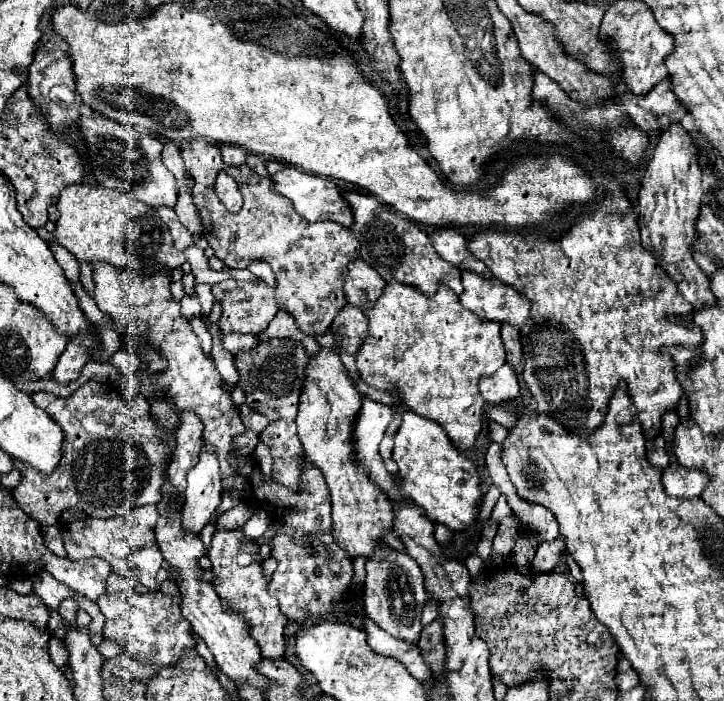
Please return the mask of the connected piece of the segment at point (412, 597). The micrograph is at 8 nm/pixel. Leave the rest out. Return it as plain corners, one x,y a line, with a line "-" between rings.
384,540
378,542
376,552
366,562
366,580
362,594
366,616
390,636
398,636
404,640
418,640
422,624
422,608
428,600
424,590
424,576
412,558
404,558
404,552
390,548

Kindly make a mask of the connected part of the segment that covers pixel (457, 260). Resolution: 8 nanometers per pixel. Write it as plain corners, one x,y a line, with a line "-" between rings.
440,228
430,236
432,246
438,250
438,254
448,260
450,264
462,264
470,258
470,252
466,248
464,236
454,228

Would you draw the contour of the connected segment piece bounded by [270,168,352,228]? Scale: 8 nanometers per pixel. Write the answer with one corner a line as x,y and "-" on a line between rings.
280,170
274,176
270,176
274,182
274,190
282,196
286,196
288,200
292,200
294,208
298,210
300,216
308,218
308,222
338,222
342,226
352,226
352,210
348,206
348,202
344,202
344,198
340,198
340,190
336,188
336,184
328,178
312,178
312,174
300,174
300,170

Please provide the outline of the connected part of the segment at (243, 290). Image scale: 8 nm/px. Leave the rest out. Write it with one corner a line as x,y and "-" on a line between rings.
224,280
212,286
214,298
222,304
222,318
220,328
224,334
258,334
268,326
268,322
276,316
278,306
274,298
274,288
266,286
264,282
242,282
242,280

